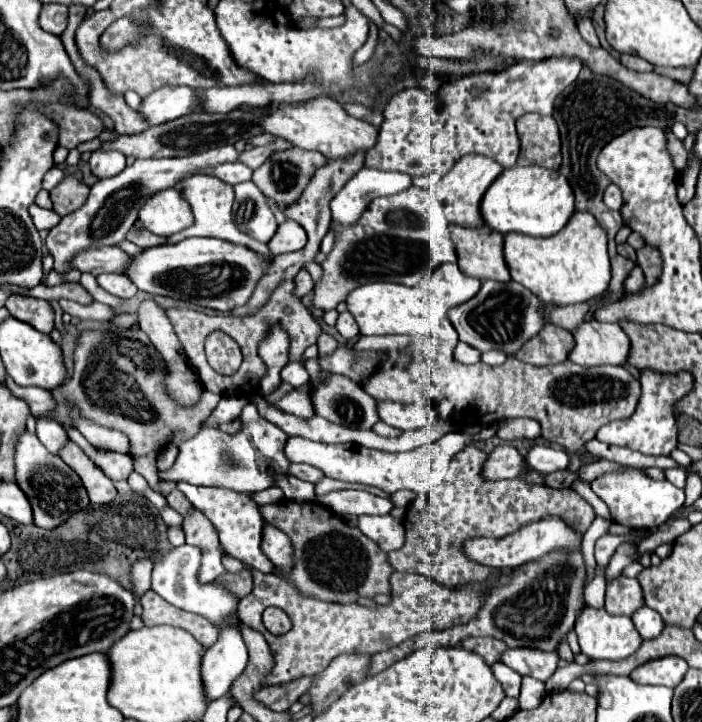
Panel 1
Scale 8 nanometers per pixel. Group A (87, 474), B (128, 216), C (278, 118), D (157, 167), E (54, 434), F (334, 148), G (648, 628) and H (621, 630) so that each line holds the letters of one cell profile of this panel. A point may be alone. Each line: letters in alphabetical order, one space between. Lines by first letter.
A
B D
C F
E
G
H

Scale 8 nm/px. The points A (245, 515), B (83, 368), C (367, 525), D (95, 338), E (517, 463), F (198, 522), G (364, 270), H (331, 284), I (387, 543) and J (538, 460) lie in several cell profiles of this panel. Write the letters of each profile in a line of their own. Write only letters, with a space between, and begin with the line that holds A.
A
B D
C I
E
F
G H
J

